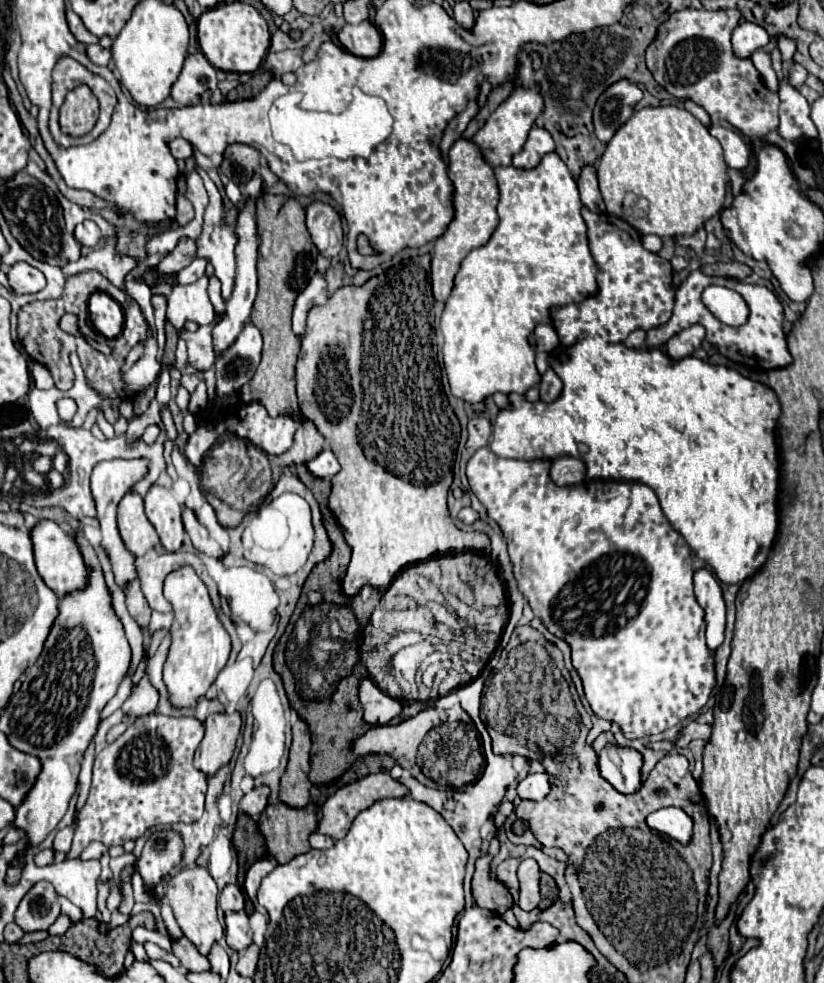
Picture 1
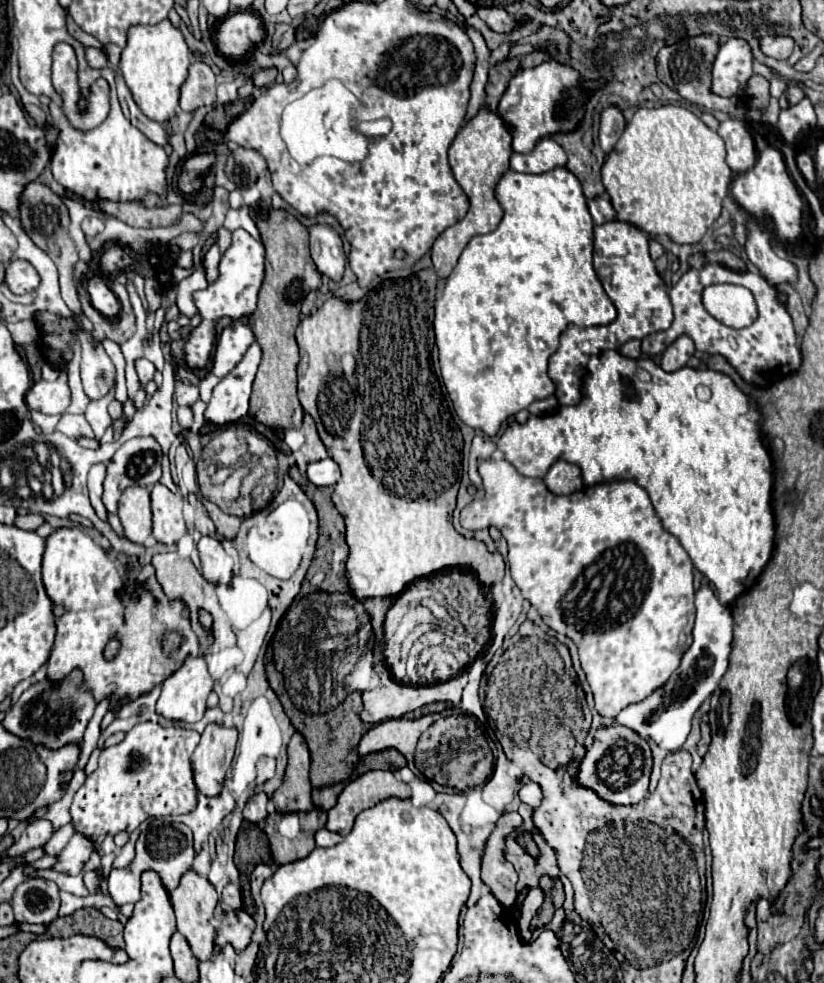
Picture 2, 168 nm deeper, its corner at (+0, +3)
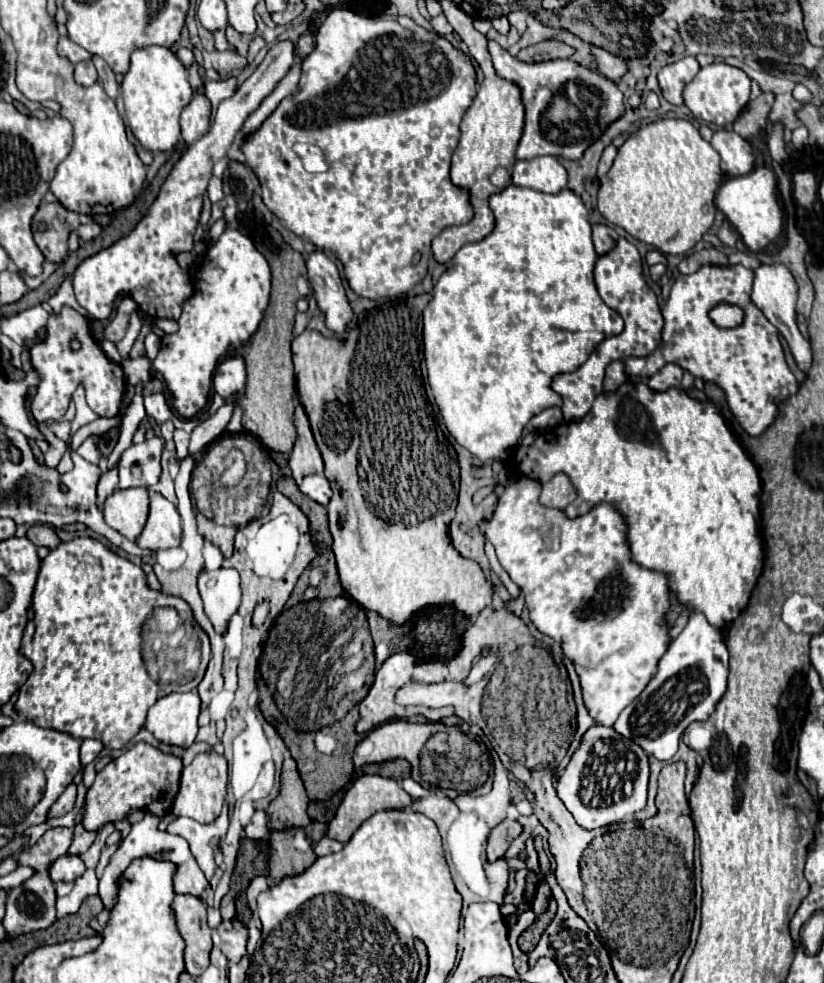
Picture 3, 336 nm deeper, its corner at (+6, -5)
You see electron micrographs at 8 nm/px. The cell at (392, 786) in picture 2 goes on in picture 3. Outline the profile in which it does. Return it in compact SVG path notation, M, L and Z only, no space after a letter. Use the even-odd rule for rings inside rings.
M361 776L353 782L353 786L345 792L333 820L329 822L329 830L327 830L327 836L333 838L333 840L339 840L339 842L347 842L353 832L361 826L361 822L365 822L369 816L373 816L375 812L379 810L391 810L391 808L397 808L397 810L403 810L407 806L411 806L411 796L401 788L401 784L397 780L391 780L391 778L383 778L383 776Z

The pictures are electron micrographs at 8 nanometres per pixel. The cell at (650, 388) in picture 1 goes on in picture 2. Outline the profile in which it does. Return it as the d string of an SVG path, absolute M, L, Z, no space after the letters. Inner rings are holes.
M607 350L603 352L599 358L593 358L595 362L595 368L593 372L585 378L583 382L583 400L577 404L577 406L559 406L559 410L555 414L549 414L549 416L531 416L527 420L527 424L509 424L501 434L499 434L499 440L497 440L497 448L503 452L505 460L509 464L513 464L513 468L521 474L521 476L529 476L529 478L543 478L547 474L547 470L551 468L551 464L555 464L557 460L565 460L565 462L571 462L571 464L577 464L583 472L583 482L585 486L595 486L595 484L603 484L603 482L613 482L615 480L633 480L635 484L639 484L641 488L647 490L649 498L651 498L651 504L655 508L655 514L657 518L661 520L661 526L673 534L679 544L683 546L683 550L689 554L693 566L713 584L713 588L717 590L717 598L721 604L731 604L737 596L741 596L743 592L747 592L757 576L763 572L765 564L769 562L773 552L774 537L775 537L775 524L773 512L771 510L771 484L773 484L773 478L771 478L771 458L767 454L767 448L763 446L761 442L761 432L759 432L759 412L757 412L757 406L755 406L755 400L753 398L747 398L735 384L733 380L723 374L723 372L715 372L715 370L693 370L689 366L677 370L677 372L665 372L661 370L661 366L657 366L651 358L643 356L639 360L631 360L631 358L619 358L619 352L617 350ZM637 370L645 370L649 372L651 380L649 382L643 382L637 378ZM703 384L703 386L709 386L713 396L709 402L701 402L697 400L695 396L695 388Z

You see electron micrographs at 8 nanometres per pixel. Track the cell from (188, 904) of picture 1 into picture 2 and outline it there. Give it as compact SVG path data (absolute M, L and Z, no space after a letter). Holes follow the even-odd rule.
M189 870L187 874L183 874L179 886L171 892L171 904L175 908L175 916L177 916L177 930L185 936L185 940L189 942L195 958L199 962L211 960L213 956L213 946L215 946L215 928L211 926L211 918L217 906L217 892L211 886L211 882L203 876L199 876L197 872Z

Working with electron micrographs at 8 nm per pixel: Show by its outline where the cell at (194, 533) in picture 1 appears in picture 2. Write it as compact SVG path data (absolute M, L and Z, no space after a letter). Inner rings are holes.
M201 538L199 544L201 574L211 584L229 584L233 580L233 558L215 538Z

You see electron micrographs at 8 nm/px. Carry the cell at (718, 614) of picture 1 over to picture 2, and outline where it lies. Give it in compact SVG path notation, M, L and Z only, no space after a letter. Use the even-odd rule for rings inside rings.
M701 586L701 590L695 594L695 608L697 608L697 618L691 632L693 642L683 652L679 668L661 688L653 690L653 694L649 694L641 702L629 704L615 718L621 726L635 730L641 738L651 738L659 748L667 752L675 752L683 746L691 730L693 714L713 694L713 690L719 686L723 674L729 668L729 654L733 642L731 610L717 600L717 596L709 586Z

